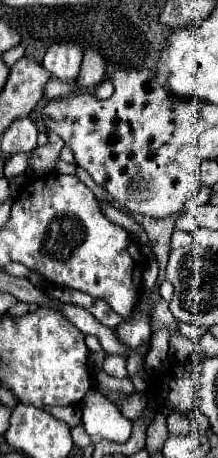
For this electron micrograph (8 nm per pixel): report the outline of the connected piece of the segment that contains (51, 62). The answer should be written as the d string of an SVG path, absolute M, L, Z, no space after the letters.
M53 42L43 58L43 68L47 68L53 78L75 80L79 76L79 66L83 60L83 50L75 42Z

